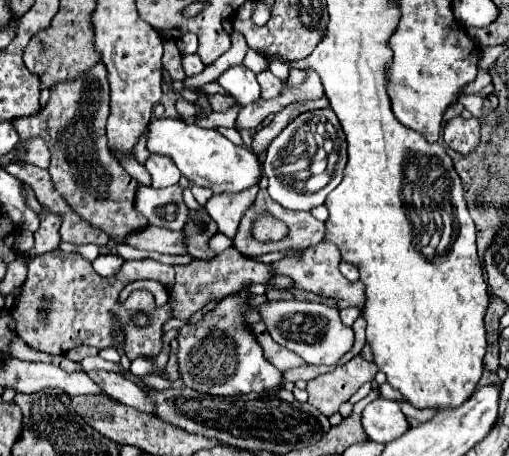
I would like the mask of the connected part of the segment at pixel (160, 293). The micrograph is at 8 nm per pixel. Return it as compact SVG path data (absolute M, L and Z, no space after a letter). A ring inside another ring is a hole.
M139 280L139 282L127 284L127 286L123 288L119 300L125 302L125 300L129 298L129 294L135 292L135 290L149 290L149 292L153 294L157 306L163 306L167 302L167 290L165 290L165 286L159 284L159 282L155 282L155 280Z

